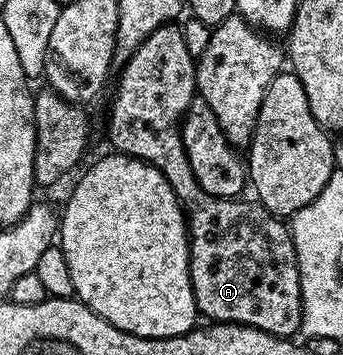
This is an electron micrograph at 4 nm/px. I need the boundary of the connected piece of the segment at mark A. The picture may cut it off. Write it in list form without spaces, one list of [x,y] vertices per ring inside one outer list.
[[[177,24],[168,26],[160,26],[155,32],[151,32],[151,36],[147,36],[147,40],[143,40],[143,44],[139,44],[139,48],[130,56],[127,61],[120,67],[121,75],[117,78],[117,95],[113,98],[113,103],[109,106],[109,142],[114,151],[119,154],[130,154],[132,158],[138,158],[147,163],[148,166],[156,168],[162,176],[167,180],[167,184],[171,184],[171,188],[175,192],[177,201],[182,207],[187,208],[187,225],[189,227],[189,275],[191,276],[191,288],[195,296],[195,304],[198,311],[202,315],[205,314],[210,323],[214,322],[234,322],[235,324],[243,324],[251,328],[259,328],[263,332],[271,332],[280,338],[293,338],[300,331],[301,317],[303,316],[303,304],[301,303],[301,277],[299,276],[299,264],[295,256],[295,244],[293,243],[293,232],[288,225],[285,226],[278,215],[266,210],[260,202],[250,200],[250,202],[241,202],[237,198],[216,198],[207,192],[203,192],[203,188],[199,188],[199,180],[195,180],[195,172],[191,172],[191,160],[187,160],[187,152],[183,148],[183,140],[181,139],[181,127],[179,125],[182,118],[185,117],[187,108],[192,104],[194,98],[198,97],[197,92],[197,67],[195,59],[191,53],[187,52],[187,45],[184,39],[182,27]]]

